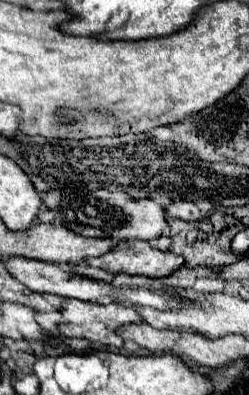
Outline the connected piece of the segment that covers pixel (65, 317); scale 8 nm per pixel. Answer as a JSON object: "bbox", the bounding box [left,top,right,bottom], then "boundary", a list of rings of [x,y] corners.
{"bbox":[58,300,144,348],"boundary":[[[66,300],[62,312],[62,320],[58,324],[58,330],[62,336],[70,338],[86,338],[96,344],[104,344],[110,348],[122,348],[124,340],[116,334],[116,330],[124,324],[140,324],[144,322],[138,312],[130,306],[124,304],[92,304],[92,302],[82,302],[82,300]]]}

